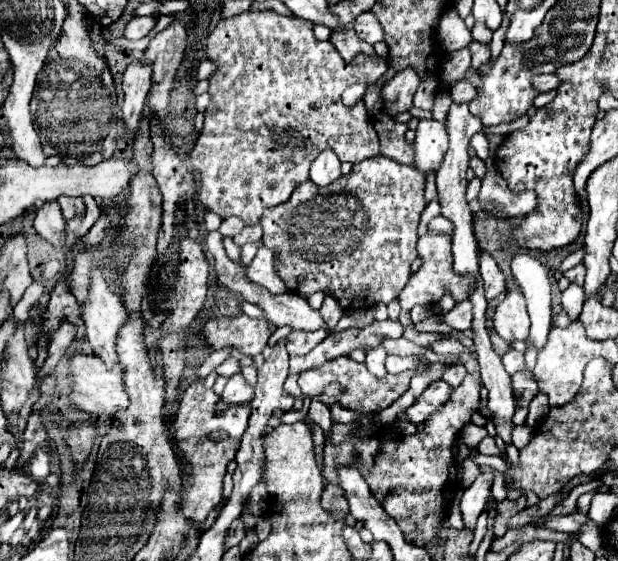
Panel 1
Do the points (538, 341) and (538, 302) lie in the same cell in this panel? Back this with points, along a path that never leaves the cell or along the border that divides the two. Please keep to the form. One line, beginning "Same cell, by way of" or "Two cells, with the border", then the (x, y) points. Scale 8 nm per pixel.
Same cell, by way of (539, 322)

